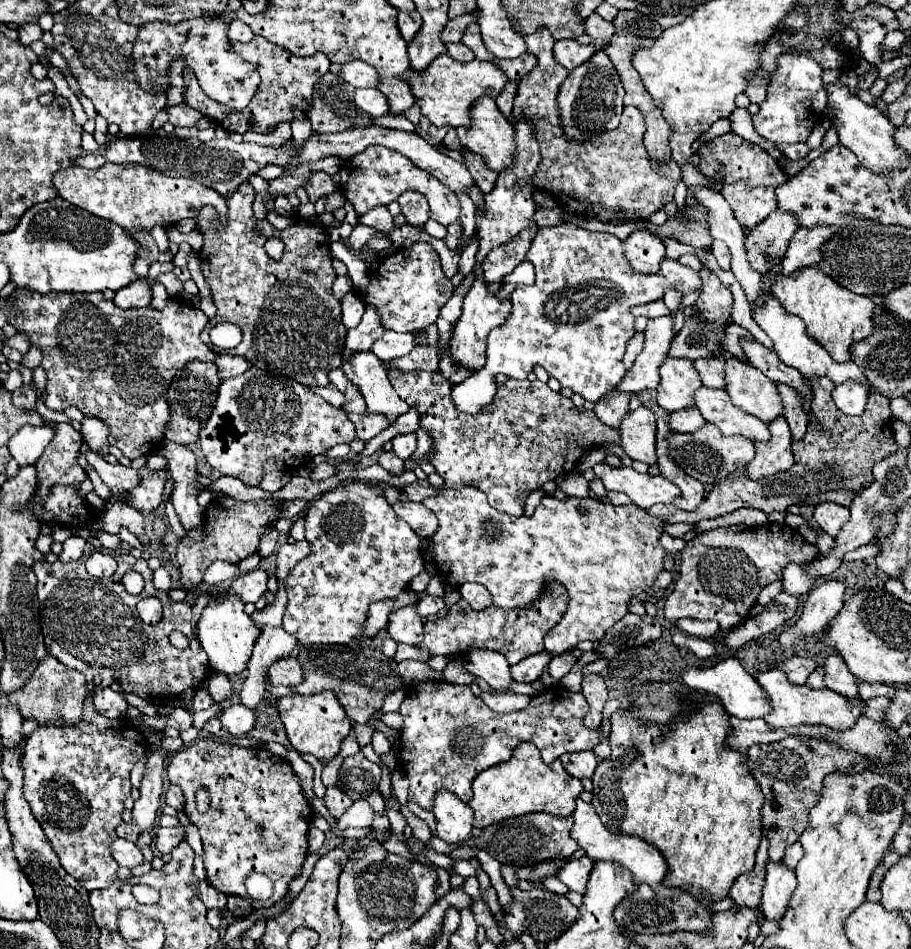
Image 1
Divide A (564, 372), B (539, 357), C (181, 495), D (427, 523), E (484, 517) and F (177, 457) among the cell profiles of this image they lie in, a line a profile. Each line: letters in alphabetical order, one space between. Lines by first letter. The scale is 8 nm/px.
A B
C F
D
E

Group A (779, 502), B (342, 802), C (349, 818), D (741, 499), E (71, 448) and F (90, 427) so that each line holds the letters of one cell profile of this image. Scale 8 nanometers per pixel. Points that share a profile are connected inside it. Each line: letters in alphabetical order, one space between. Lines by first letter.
A D
B
C
E
F

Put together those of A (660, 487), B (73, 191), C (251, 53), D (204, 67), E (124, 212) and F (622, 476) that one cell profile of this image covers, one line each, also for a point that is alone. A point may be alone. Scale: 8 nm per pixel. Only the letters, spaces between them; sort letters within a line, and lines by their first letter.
A F
B E
C
D

